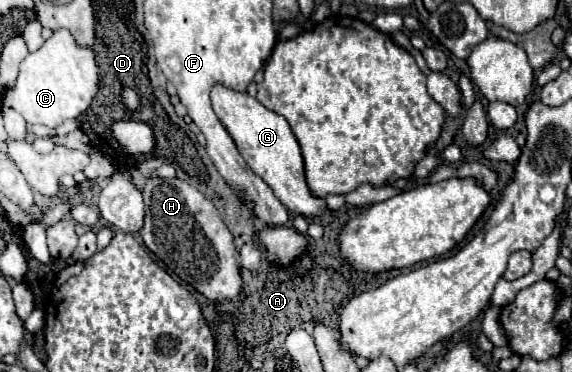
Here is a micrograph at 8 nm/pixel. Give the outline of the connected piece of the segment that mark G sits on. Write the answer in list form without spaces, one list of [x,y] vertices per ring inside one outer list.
[[[215,86],[211,92],[213,110],[231,134],[231,138],[237,142],[239,154],[245,158],[247,166],[261,176],[277,200],[293,214],[301,214],[305,218],[315,218],[327,212],[327,204],[323,198],[317,198],[311,194],[307,180],[305,180],[305,166],[299,142],[295,134],[291,132],[291,126],[283,116],[279,116],[273,110],[267,110],[261,102],[251,98],[245,92],[233,92],[223,86]]]

